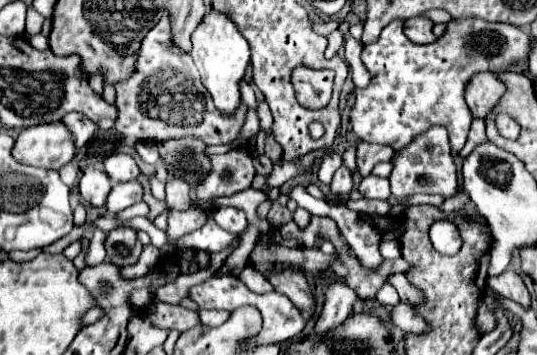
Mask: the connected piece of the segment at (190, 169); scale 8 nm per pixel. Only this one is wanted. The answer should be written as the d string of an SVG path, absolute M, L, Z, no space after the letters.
M194 136L160 142L158 150L168 172L176 178L182 178L190 186L198 184L198 180L210 172L210 156L206 154L206 144Z

